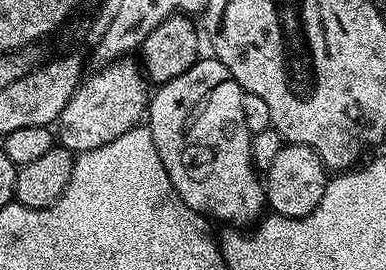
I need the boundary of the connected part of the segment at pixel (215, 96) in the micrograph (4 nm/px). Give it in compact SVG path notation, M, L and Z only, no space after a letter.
M200 59L188 67L184 75L176 75L176 79L157 86L150 98L148 110L152 143L156 143L156 151L160 151L160 163L164 163L164 171L168 171L168 179L172 179L172 187L176 187L180 199L184 199L192 211L215 222L226 221L222 223L230 227L253 226L267 208L264 181L259 170L254 167L250 150L252 135L248 131L248 123L244 123L243 92L240 83L236 83L224 63Z

